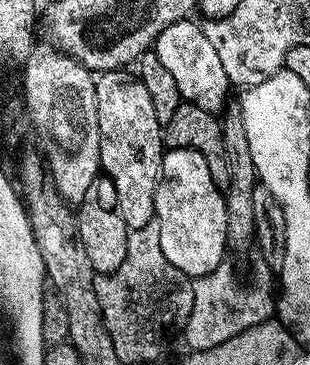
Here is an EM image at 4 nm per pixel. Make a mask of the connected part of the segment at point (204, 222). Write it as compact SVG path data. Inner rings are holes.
M172 147L165 152L160 168L160 182L154 195L156 208L155 220L162 235L162 255L178 267L187 277L198 278L214 271L225 264L224 252L229 252L228 228L226 227L226 203L222 190L214 183L210 175L210 167L206 167L206 159L198 155L198 151L187 147Z

